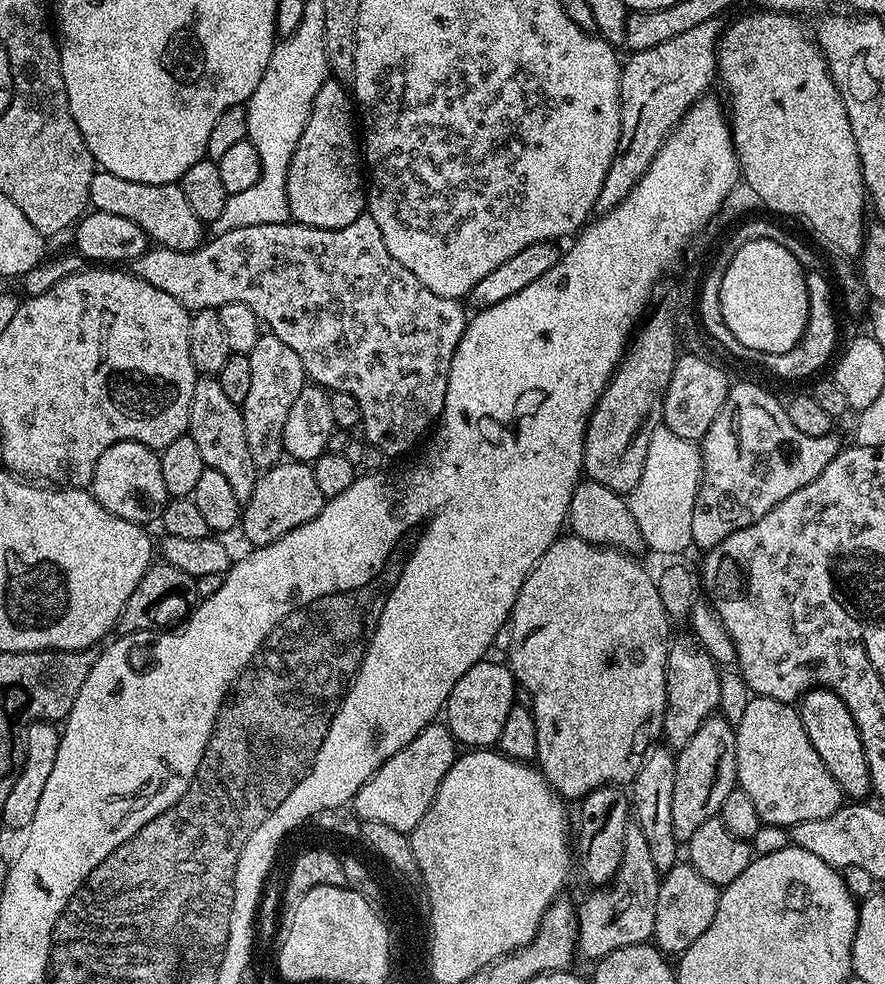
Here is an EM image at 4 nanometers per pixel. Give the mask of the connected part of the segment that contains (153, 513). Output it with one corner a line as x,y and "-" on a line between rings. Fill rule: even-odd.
120,440
110,446
110,450
102,454
102,458
98,458
90,491
100,505
110,510
110,514
141,526
152,523
155,525
170,499
166,482
162,482
159,455
145,444
133,440

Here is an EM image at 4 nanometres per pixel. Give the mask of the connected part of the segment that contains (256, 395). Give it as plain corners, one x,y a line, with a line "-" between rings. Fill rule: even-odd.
262,334
246,355
250,358
250,394
242,405
246,442
250,442
250,458
254,458
257,469
267,470
285,459
282,430
286,430
290,406
298,402
298,394
306,387
306,377
298,354
277,336

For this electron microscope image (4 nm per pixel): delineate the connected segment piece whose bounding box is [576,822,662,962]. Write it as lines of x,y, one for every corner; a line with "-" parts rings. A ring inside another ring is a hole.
629,822
622,846
622,862
619,863
614,878
592,890
578,904
576,947
579,955
585,956
589,962
595,962
614,950
651,941
661,879
662,874
657,871
651,858
650,846
646,846
646,834
642,834
642,830
634,822

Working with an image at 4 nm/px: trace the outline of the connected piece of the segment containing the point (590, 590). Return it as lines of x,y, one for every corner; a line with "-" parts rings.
575,534
561,535
560,539
552,543
546,550
546,554
542,554
542,558
532,567
526,582
522,582
522,590
518,590
518,598
512,607
510,617
512,637
508,640
506,663
517,685
525,687
533,694
532,717
534,726
538,730
538,750
535,763
543,772
548,783
564,798
569,798
568,796
583,798
586,794
601,788
603,784
627,785
636,777
644,757
661,739
664,730
670,619
659,598
658,586
653,573
648,573
636,559
635,555
621,552
618,548
605,548
598,544
591,544

